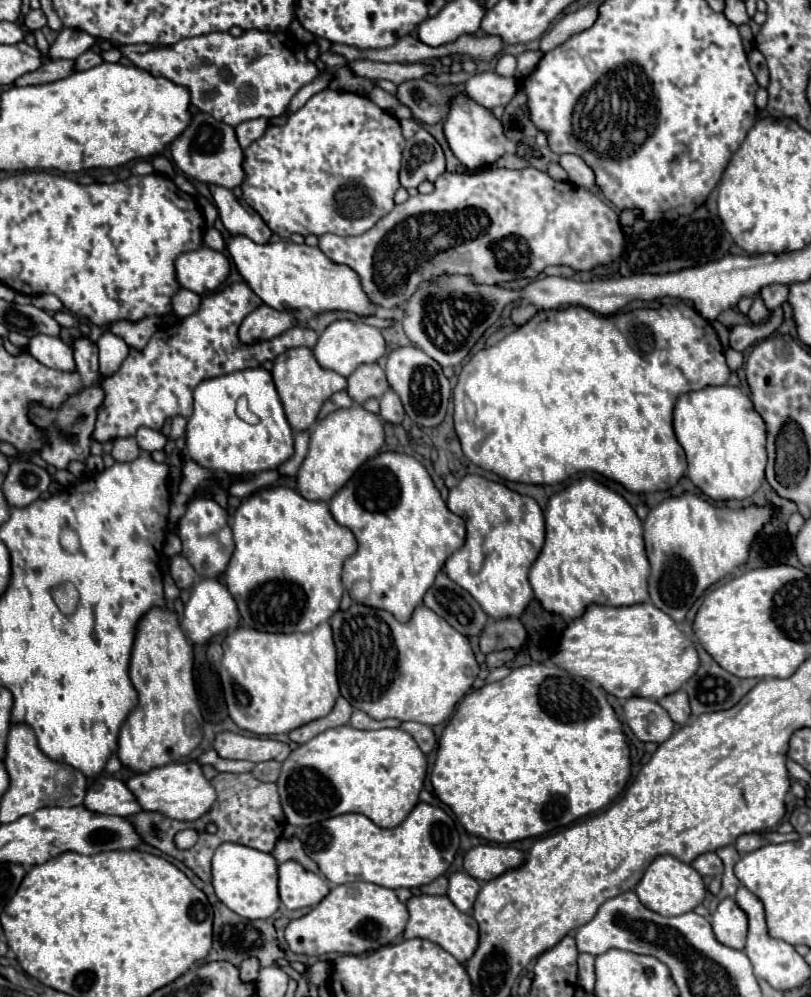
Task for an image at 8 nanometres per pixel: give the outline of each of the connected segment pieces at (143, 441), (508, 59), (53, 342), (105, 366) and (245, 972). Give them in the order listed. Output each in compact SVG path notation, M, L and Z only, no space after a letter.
M140 427L136 431L136 443L140 445L142 451L156 451L156 449L162 449L166 445L166 437L160 433L160 431L154 431L154 429L148 429L148 427Z
M502 55L500 59L498 59L498 65L496 65L496 73L500 73L500 75L514 75L514 71L516 71L516 59L512 57L512 55Z
M34 335L30 337L30 343L26 351L40 361L42 365L58 371L74 371L74 357L72 347L66 345L60 337L50 335Z
M106 331L98 339L98 349L100 349L100 373L102 375L112 375L128 355L126 341L110 331Z
M248 957L240 965L240 977L244 981L256 981L258 979L258 971L260 971L260 961L256 957Z

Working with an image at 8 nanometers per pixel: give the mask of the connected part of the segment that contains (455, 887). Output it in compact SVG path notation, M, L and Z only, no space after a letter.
M464 871L452 873L448 877L448 893L446 895L464 913L472 911L472 905L476 901L478 891L480 891L480 883Z

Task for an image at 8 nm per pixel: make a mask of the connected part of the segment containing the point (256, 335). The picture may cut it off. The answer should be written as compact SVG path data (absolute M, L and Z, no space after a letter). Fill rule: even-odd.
M260 305L240 325L240 341L242 343L268 341L282 335L294 325L296 325L296 313L278 311L268 305Z

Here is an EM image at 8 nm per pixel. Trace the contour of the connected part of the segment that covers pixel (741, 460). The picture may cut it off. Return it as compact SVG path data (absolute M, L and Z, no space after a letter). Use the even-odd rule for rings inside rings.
M720 385L680 395L674 407L674 433L686 453L690 481L710 499L742 501L762 485L766 425L738 387Z

